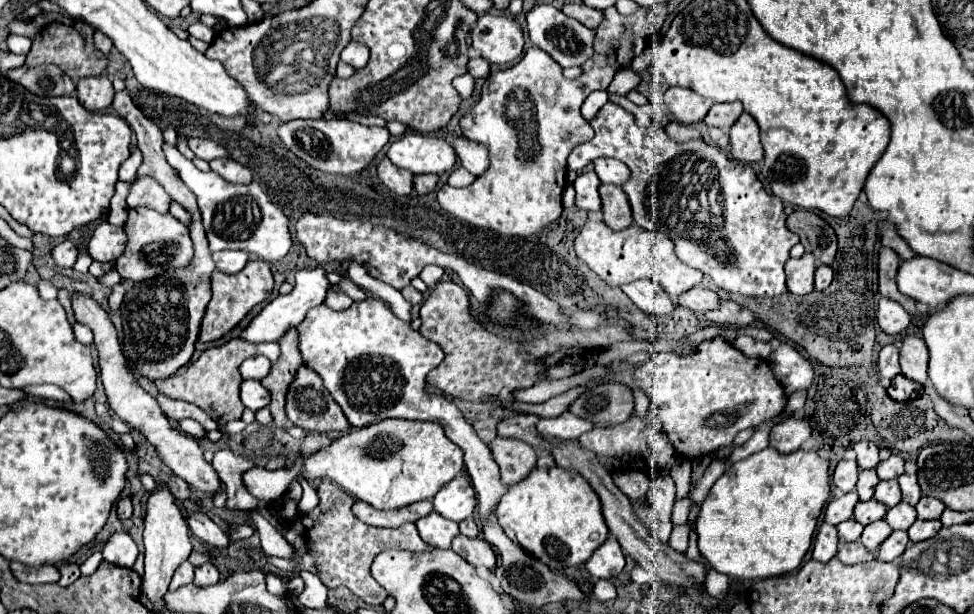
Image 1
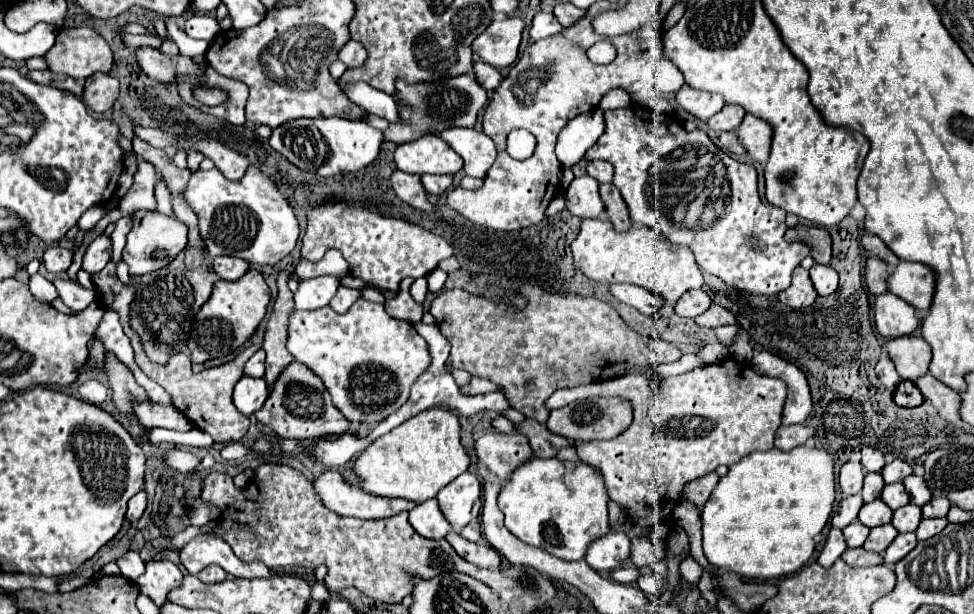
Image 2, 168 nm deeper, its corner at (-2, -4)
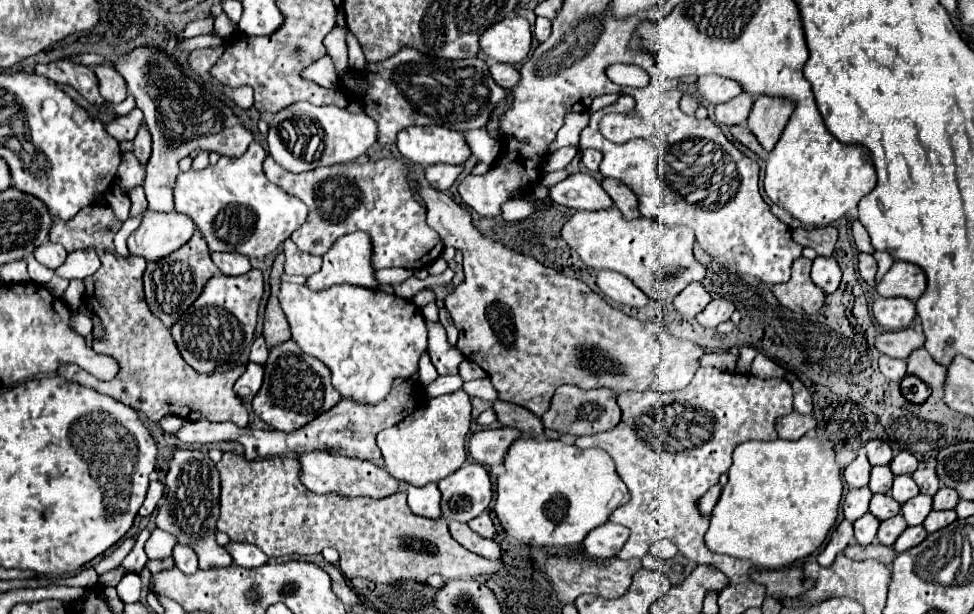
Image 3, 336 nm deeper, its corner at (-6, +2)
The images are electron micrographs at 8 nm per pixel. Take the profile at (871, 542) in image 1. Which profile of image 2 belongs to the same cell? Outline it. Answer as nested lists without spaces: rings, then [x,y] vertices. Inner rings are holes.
[[[883,524],[883,526],[875,526],[871,532],[869,532],[869,536],[867,536],[867,540],[865,540],[865,544],[863,544],[863,548],[865,550],[871,550],[871,552],[883,552],[893,540],[895,540],[895,536],[897,536],[899,532],[895,530],[895,526],[893,524]]]

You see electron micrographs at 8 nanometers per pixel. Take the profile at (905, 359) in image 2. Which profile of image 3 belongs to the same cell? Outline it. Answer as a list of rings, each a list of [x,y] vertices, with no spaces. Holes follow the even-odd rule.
[[[903,328],[897,332],[881,332],[875,338],[875,348],[891,358],[907,358],[913,350],[921,348],[925,336],[913,328]]]

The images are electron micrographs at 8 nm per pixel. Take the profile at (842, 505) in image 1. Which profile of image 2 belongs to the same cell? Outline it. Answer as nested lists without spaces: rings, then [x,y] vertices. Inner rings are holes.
[[[857,494],[857,496],[847,496],[843,498],[839,504],[837,504],[837,510],[833,512],[833,518],[831,518],[831,524],[835,528],[845,528],[847,524],[851,524],[857,514],[859,514],[859,508],[863,506],[863,498]]]

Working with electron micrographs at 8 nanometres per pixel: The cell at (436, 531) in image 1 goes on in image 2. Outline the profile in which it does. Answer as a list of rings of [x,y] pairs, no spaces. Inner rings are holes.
[[[435,498],[429,502],[417,504],[409,512],[409,522],[423,538],[429,538],[429,540],[441,540],[453,532],[453,526],[449,526],[445,516],[441,514]]]

